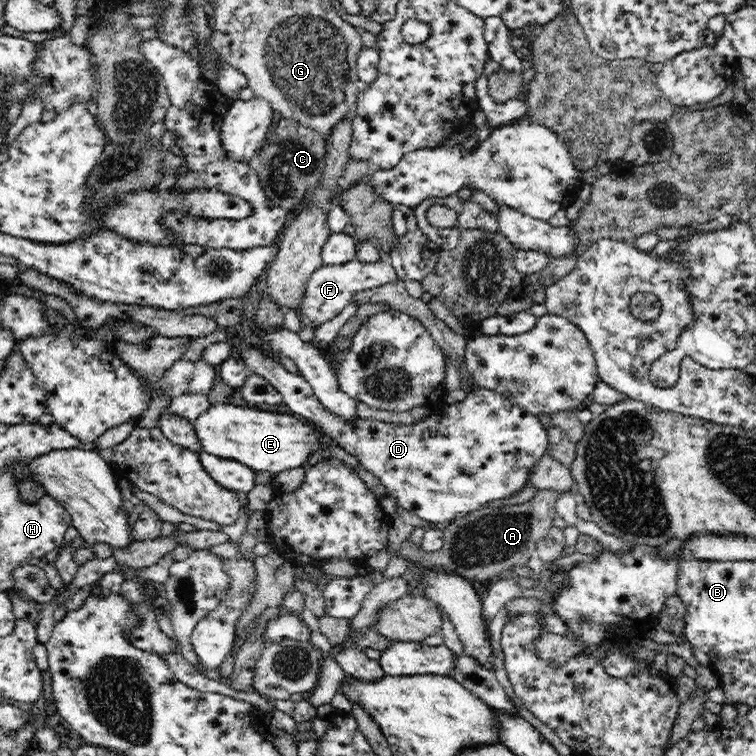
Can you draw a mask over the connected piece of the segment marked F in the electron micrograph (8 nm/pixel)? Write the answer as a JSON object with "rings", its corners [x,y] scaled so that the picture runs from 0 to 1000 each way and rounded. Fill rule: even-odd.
{"rings":[[[468,343],[456,351],[426,351],[423,356],[417,357],[410,368],[402,398],[398,399],[397,407],[393,410],[398,423],[398,434],[414,431],[414,434],[419,435],[429,426],[434,426],[442,418],[447,418],[455,405],[463,402],[468,386],[516,377],[525,370],[526,362],[513,344],[489,348],[474,347]]]}

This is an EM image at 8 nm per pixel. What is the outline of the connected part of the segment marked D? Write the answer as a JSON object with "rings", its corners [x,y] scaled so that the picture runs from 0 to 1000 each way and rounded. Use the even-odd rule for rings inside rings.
{"rings":[[[323,459],[317,471],[328,489],[352,500],[373,522],[373,537],[380,545],[397,548],[407,558],[415,558],[425,565],[437,579],[444,581],[452,595],[471,603],[475,616],[497,630],[497,634],[503,634],[503,639],[511,643],[532,673],[566,692],[591,694],[608,681],[628,677],[647,664],[688,651],[700,639],[704,619],[724,598],[725,570],[720,567],[712,552],[656,517],[623,517],[614,529],[575,541],[545,562],[492,554],[471,554],[470,560],[455,560],[444,548],[431,544],[410,507],[398,495],[378,491],[369,476],[351,467],[347,460]]]}

